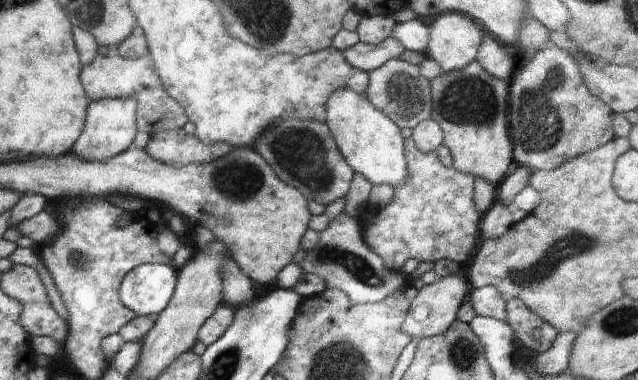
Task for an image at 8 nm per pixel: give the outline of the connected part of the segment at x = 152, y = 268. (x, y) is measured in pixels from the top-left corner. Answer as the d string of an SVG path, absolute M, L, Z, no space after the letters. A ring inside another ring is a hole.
M146 263L125 276L120 288L121 302L138 315L148 316L164 312L176 284L176 270L172 265Z

